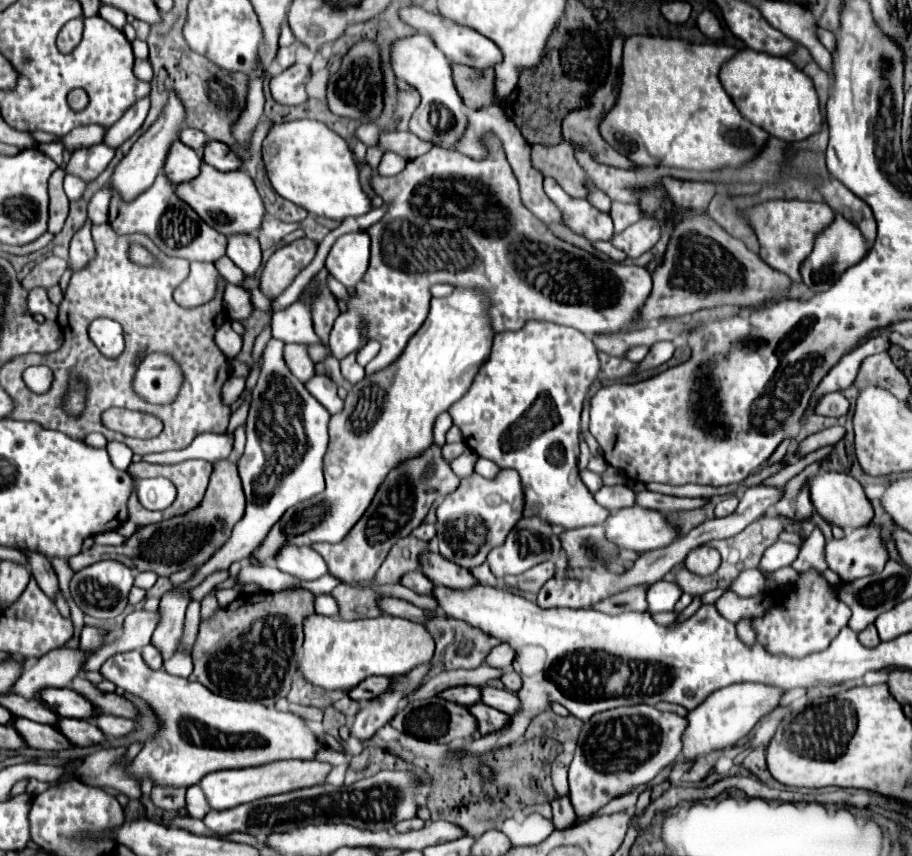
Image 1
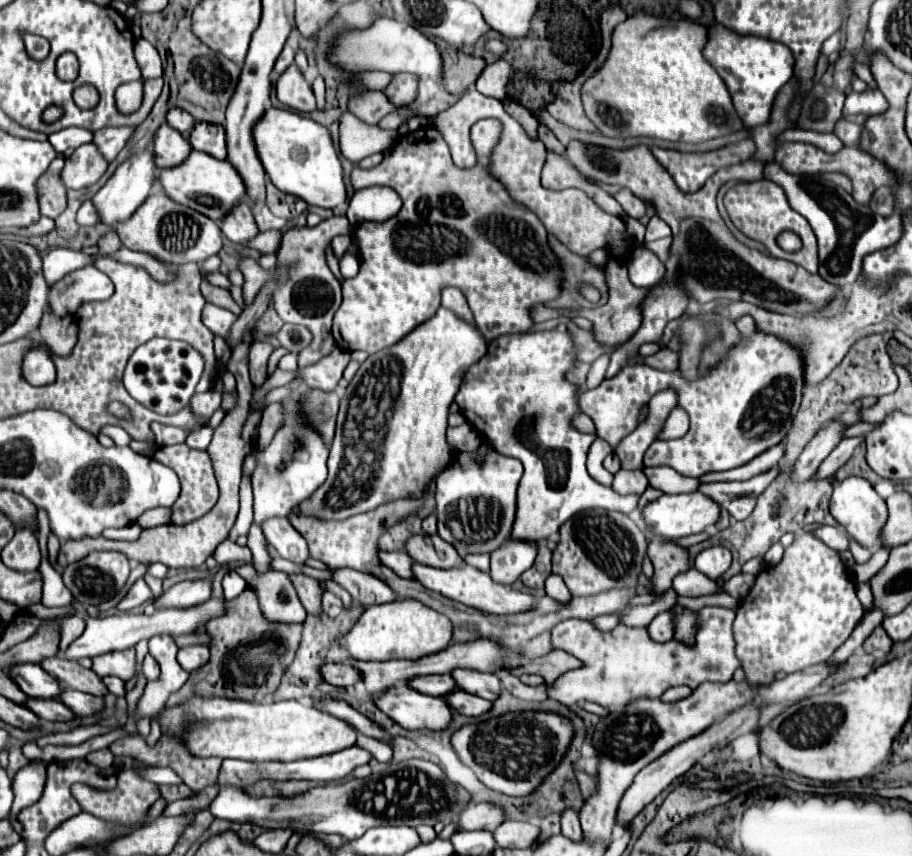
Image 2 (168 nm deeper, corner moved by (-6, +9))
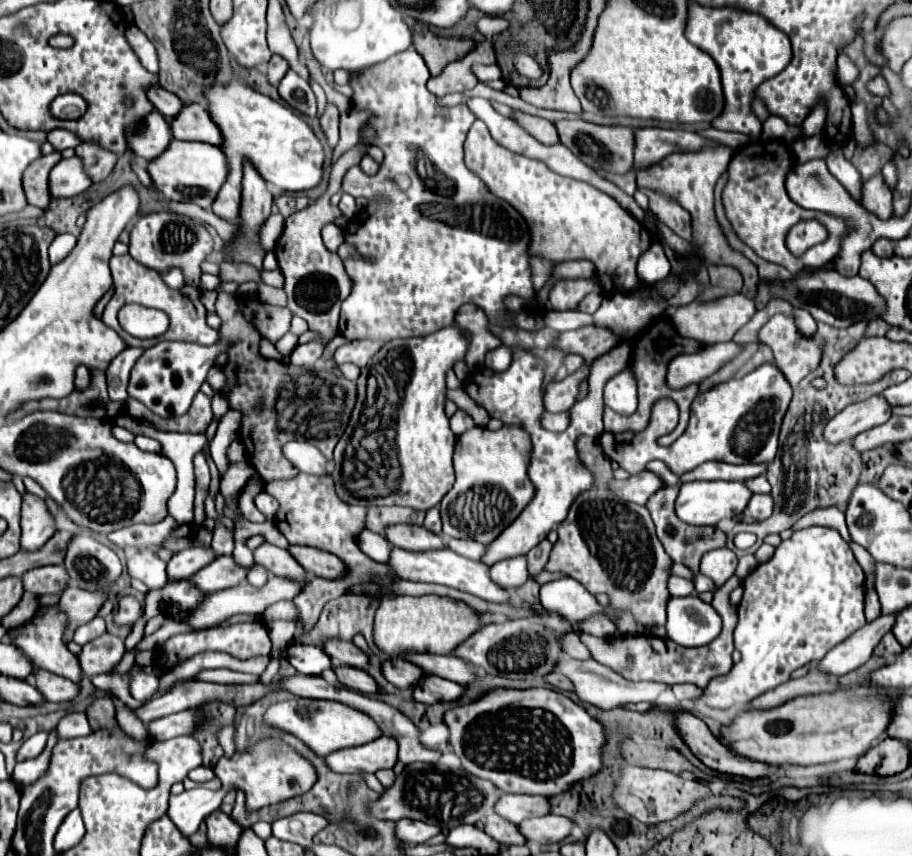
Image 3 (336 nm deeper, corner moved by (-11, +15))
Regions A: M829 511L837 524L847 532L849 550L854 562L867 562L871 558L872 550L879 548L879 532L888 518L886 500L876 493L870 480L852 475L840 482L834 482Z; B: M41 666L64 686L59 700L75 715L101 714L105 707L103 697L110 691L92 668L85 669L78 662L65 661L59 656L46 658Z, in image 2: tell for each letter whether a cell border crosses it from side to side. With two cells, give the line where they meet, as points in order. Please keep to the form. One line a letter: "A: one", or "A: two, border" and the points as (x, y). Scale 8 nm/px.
A: two, border (848, 536), (852, 536), (871, 550)
B: two, border (64, 687), (73, 687), (76, 690), (88, 692), (102, 698)

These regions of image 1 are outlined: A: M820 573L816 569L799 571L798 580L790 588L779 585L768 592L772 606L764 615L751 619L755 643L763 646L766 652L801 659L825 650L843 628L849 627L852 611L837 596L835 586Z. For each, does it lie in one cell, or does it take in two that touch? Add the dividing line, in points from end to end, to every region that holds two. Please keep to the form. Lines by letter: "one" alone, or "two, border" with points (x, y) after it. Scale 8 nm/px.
A: one

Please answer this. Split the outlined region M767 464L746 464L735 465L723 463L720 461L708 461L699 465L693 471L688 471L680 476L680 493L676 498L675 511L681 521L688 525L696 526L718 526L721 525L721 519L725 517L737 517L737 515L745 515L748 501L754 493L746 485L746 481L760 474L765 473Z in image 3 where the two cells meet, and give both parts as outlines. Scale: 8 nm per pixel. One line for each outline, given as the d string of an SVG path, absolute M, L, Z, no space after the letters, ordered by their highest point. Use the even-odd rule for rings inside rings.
M708 461L699 465L693 471L688 471L680 476L680 484L692 481L741 481L758 477L765 473L767 464L735 465L720 461Z
M692 481L680 484L680 493L676 498L675 511L681 521L688 525L718 526L725 517L745 515L748 501L754 493L741 481Z

